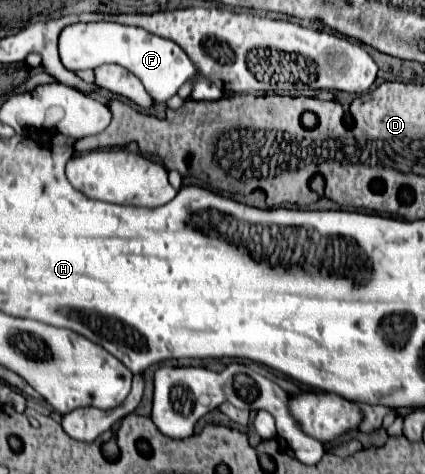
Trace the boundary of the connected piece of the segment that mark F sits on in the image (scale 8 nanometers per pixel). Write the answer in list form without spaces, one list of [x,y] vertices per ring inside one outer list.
[[[87,22],[87,24],[71,24],[67,26],[59,36],[59,58],[61,64],[67,70],[85,70],[95,68],[101,64],[119,64],[133,72],[149,90],[151,98],[155,102],[167,102],[171,96],[177,94],[177,90],[185,84],[193,84],[191,98],[193,100],[215,100],[223,94],[211,80],[207,80],[197,66],[191,62],[191,58],[185,54],[185,50],[161,36],[153,36],[143,28],[125,26],[117,22]]]

